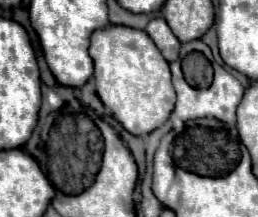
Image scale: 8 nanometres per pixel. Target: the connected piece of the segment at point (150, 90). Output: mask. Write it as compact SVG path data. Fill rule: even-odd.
M113 24L99 28L91 34L89 56L95 64L93 80L97 94L127 132L135 136L149 134L169 118L175 106L169 62L161 56L145 30Z

